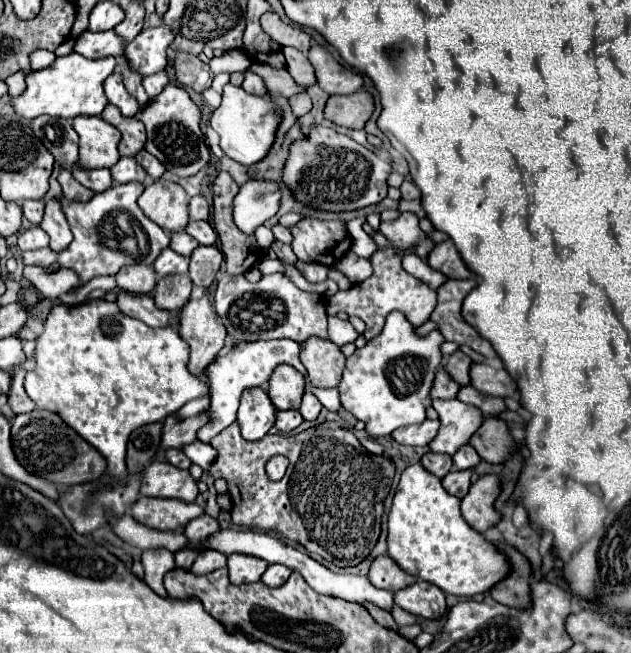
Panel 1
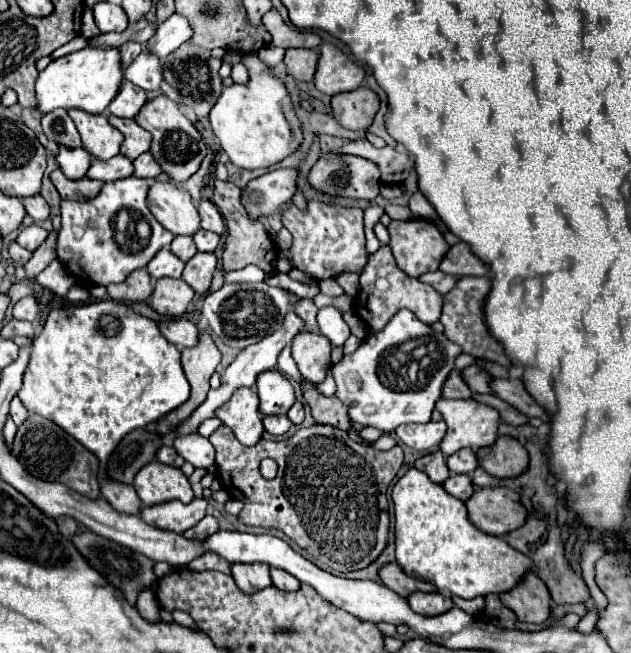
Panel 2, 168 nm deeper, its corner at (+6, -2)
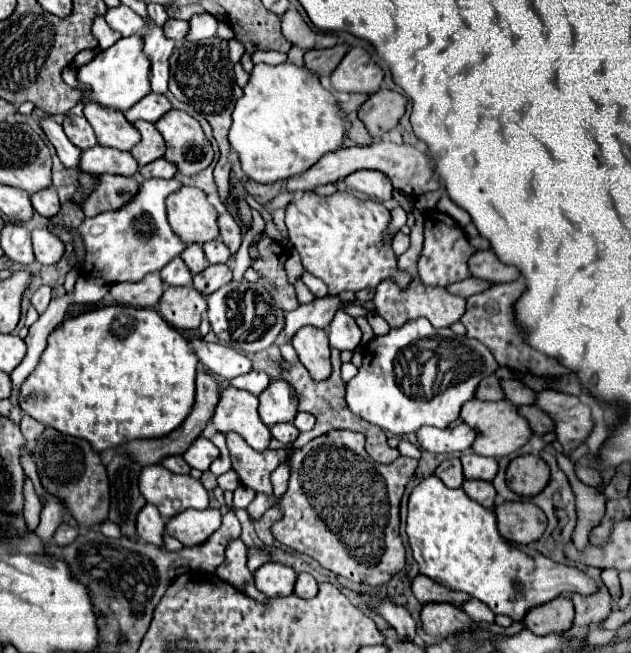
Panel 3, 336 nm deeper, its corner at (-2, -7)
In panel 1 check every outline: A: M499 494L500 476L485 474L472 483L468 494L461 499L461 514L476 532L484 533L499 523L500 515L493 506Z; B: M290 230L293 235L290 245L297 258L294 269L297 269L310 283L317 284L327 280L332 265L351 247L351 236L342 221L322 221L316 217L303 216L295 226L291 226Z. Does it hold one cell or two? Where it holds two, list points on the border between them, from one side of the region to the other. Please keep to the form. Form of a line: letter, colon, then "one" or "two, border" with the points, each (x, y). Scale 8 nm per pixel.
A: one
B: two, border (297, 259), (305, 262), (317, 262), (330, 267)

